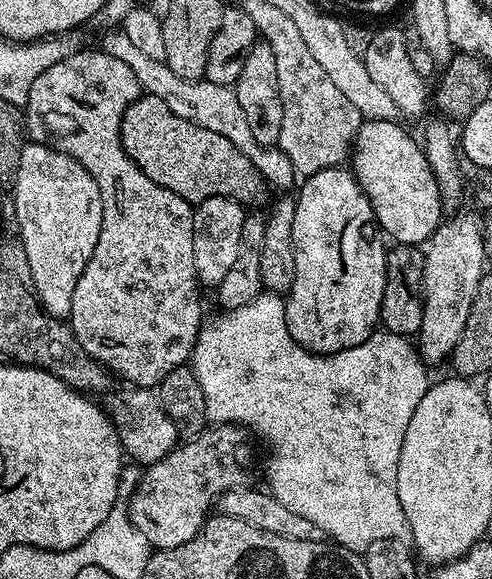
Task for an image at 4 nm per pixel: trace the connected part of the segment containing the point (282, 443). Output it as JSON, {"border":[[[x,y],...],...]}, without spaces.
{"border":[[[278,293],[257,295],[248,305],[240,305],[240,309],[223,310],[214,320],[203,322],[198,340],[194,346],[192,366],[200,381],[200,389],[204,389],[204,409],[207,420],[211,424],[236,423],[239,427],[249,429],[270,446],[270,460],[266,463],[266,483],[271,495],[285,505],[292,513],[312,521],[316,529],[322,531],[327,540],[333,541],[349,551],[364,553],[368,545],[377,539],[395,539],[401,543],[410,543],[410,526],[404,517],[404,509],[396,493],[396,469],[400,457],[400,445],[404,445],[404,433],[408,433],[408,421],[412,421],[412,413],[416,413],[416,405],[420,405],[420,397],[430,388],[431,376],[426,376],[427,364],[420,361],[415,344],[405,335],[397,335],[385,329],[376,329],[360,345],[352,345],[352,349],[333,351],[331,355],[315,355],[304,349],[288,333],[286,324],[286,300]]]}

